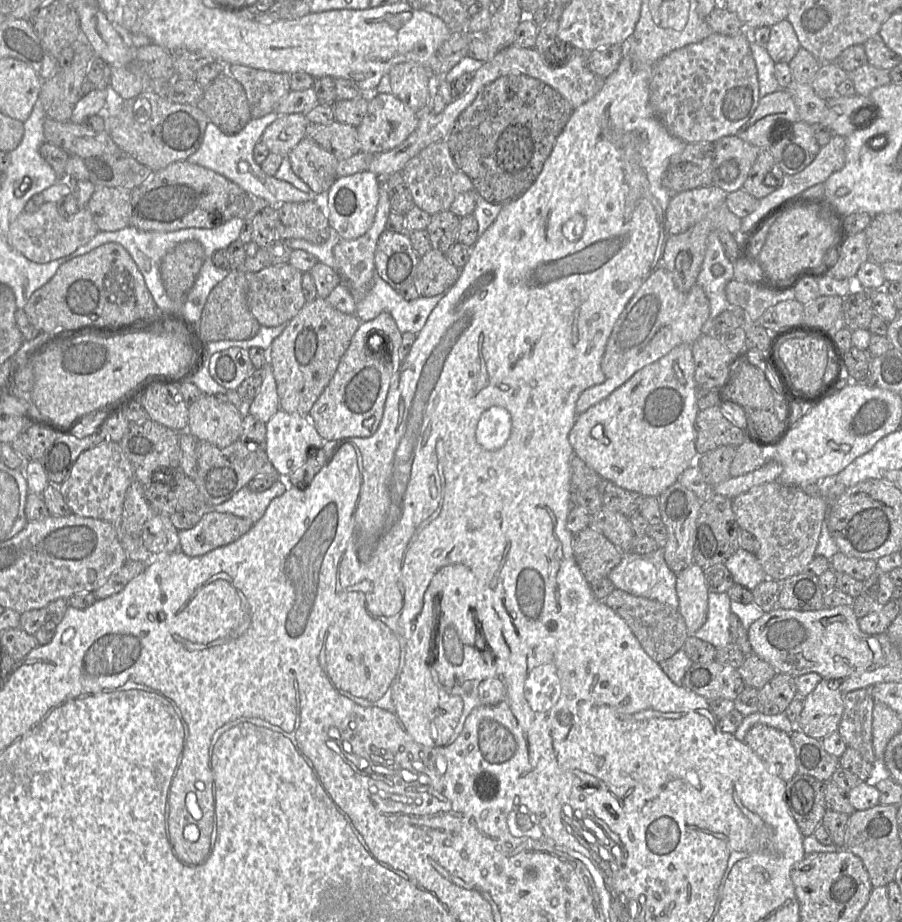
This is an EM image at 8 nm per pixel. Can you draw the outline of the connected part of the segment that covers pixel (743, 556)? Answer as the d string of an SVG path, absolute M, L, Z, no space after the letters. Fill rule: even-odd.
M739 548L724 564L732 574L734 583L751 591L767 578L756 555L742 548Z

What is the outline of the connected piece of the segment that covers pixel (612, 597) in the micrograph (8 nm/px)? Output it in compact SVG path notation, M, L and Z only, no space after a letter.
M614 588L603 602L624 619L645 652L657 663L670 658L684 647L689 631L678 609L656 600L634 596L617 588Z

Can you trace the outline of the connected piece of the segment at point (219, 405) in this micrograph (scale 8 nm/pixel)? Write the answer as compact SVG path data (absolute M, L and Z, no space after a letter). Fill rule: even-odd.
M202 394L188 409L188 432L218 448L240 439L243 416L237 406Z

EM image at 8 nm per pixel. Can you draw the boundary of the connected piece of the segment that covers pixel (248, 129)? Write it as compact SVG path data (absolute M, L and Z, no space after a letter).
M274 111L261 118L251 119L249 123L239 133L234 135L224 134L215 124L209 121L199 149L194 154L189 156L186 160L190 163L203 166L223 175L224 177L244 189L248 194L253 196L253 198L263 199L268 203L268 206L271 207L278 207L289 202L306 202L313 200L316 196L312 193L304 193L286 181L279 180L275 176L267 175L262 170L260 164L258 164L254 159L253 152L255 145L261 140L266 128L278 117L278 113Z

